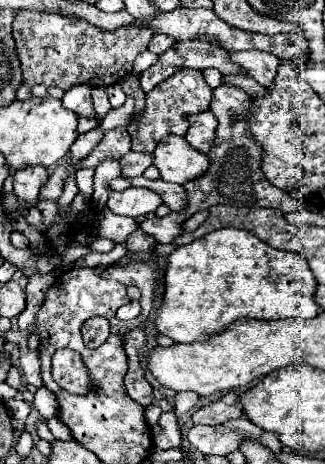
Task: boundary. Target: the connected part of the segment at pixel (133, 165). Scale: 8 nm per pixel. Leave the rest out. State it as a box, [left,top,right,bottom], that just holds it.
[121,152,153,176]

